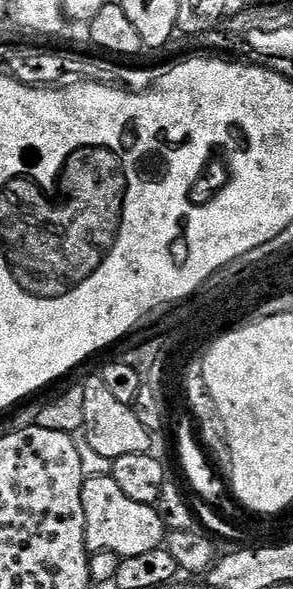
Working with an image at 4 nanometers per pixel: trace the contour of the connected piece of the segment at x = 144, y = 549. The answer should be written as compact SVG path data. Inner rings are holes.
M92 476L82 483L84 502L84 526L86 527L86 551L111 552L118 557L136 558L136 554L148 554L148 550L163 547L166 526L160 520L155 505L135 502L124 495L111 476Z

